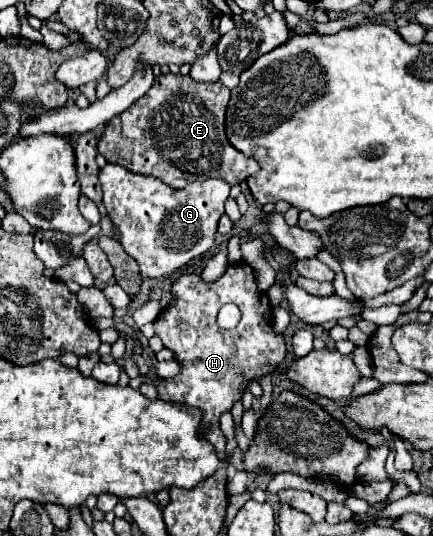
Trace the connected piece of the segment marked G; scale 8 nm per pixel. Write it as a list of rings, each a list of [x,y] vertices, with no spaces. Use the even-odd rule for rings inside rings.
[[[107,163],[99,181],[103,185],[103,203],[113,225],[121,231],[123,249],[137,259],[143,279],[161,277],[187,265],[191,259],[207,253],[215,241],[219,217],[225,213],[225,201],[231,185],[223,179],[205,179],[185,189],[171,189],[151,175],[135,175],[125,167]]]

